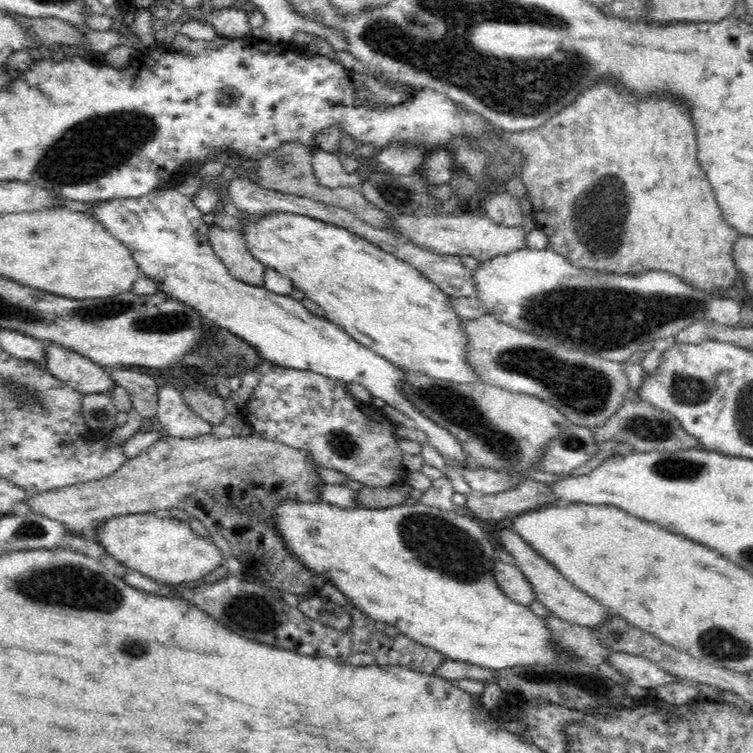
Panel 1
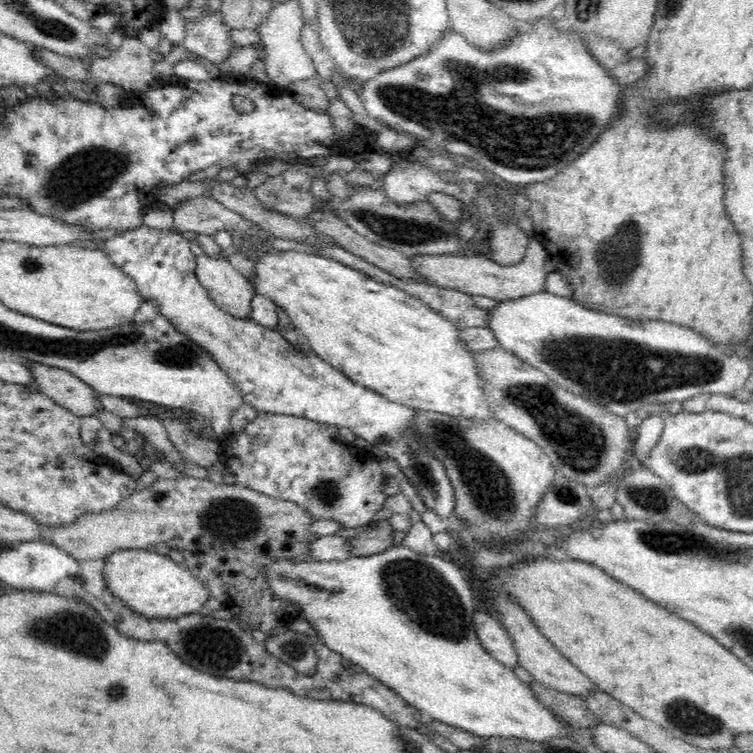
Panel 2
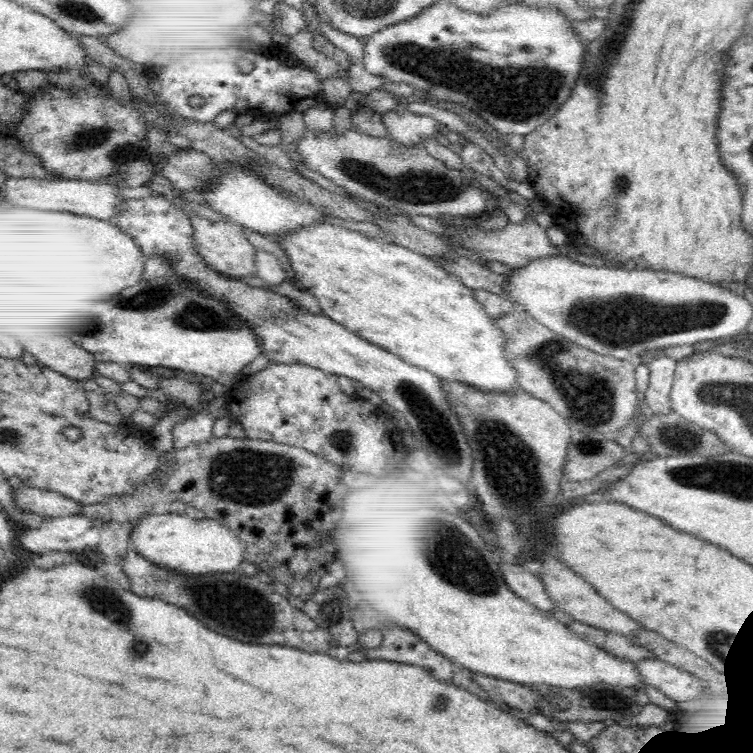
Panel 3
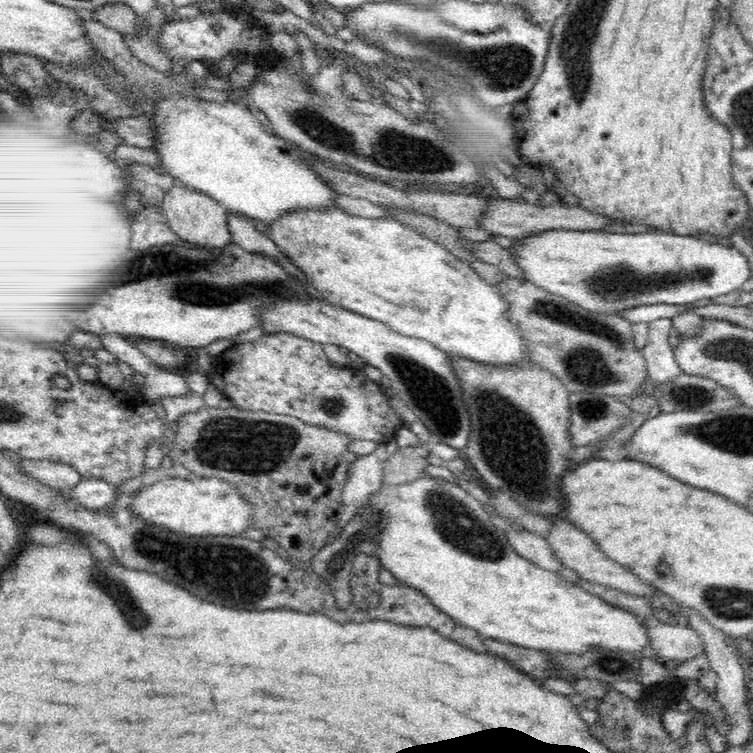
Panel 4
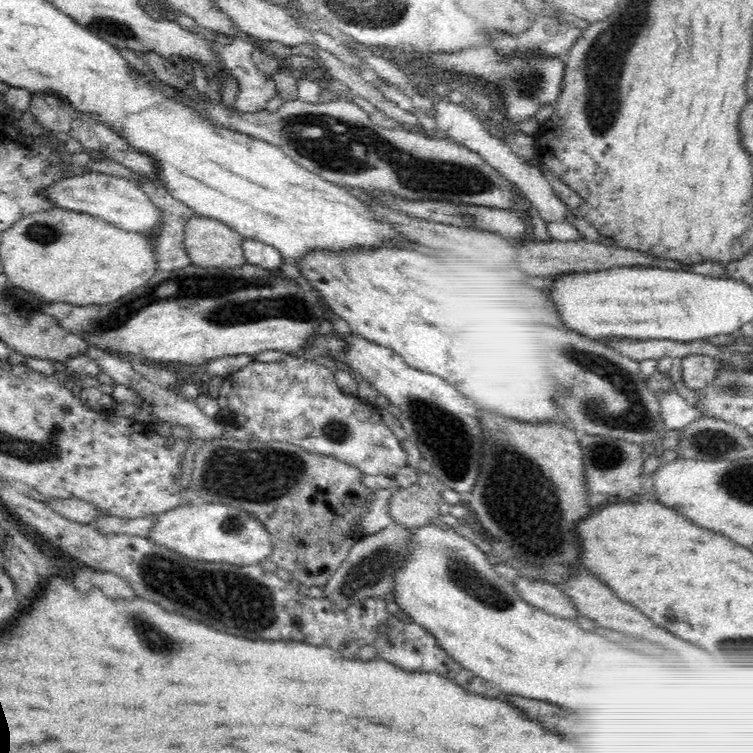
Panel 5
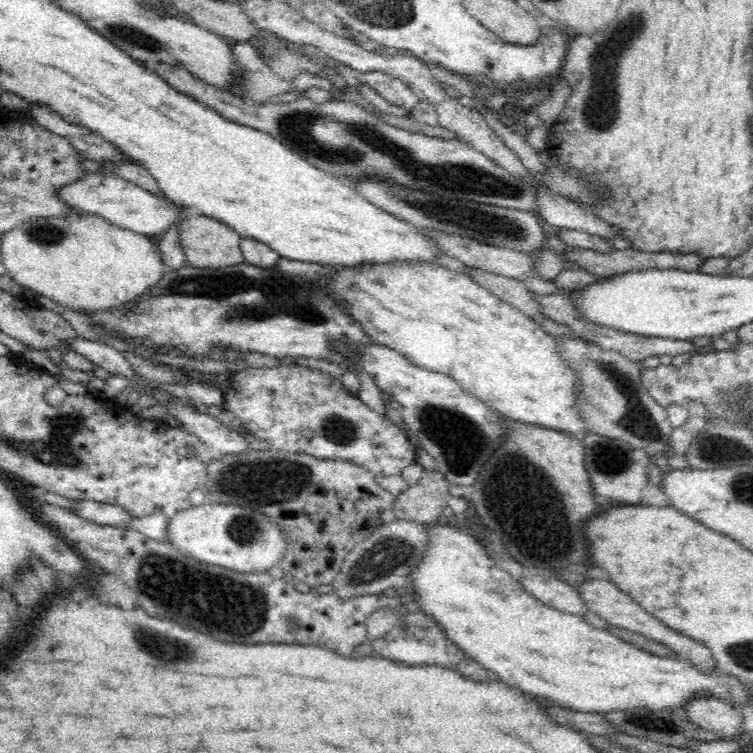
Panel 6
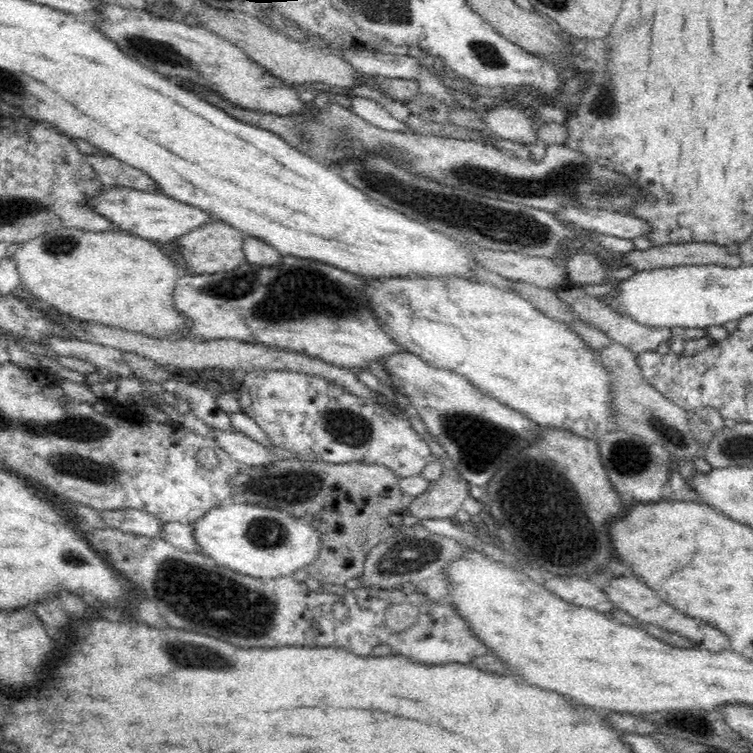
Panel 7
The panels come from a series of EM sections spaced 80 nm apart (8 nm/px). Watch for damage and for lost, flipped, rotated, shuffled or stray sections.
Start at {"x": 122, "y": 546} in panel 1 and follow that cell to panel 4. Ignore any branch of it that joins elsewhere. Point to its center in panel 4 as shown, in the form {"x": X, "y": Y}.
{"x": 203, "y": 506}

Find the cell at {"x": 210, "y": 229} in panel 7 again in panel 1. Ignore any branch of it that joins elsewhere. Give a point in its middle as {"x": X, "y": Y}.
{"x": 229, "y": 247}

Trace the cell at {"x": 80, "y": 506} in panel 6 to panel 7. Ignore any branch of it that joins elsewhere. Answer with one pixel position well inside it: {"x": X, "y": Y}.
{"x": 138, "y": 522}

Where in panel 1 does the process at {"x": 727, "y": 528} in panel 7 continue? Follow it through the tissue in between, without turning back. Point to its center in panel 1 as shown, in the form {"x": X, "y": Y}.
{"x": 690, "y": 597}

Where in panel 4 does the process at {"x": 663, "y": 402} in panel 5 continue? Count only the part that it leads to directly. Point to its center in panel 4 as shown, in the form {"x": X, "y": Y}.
{"x": 659, "y": 354}

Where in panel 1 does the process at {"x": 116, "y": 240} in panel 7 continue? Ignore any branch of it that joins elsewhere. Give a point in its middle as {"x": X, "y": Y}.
{"x": 65, "y": 251}

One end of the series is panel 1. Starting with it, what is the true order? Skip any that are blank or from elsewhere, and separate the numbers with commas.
1, 2, 3, 4, 5, 6, 7

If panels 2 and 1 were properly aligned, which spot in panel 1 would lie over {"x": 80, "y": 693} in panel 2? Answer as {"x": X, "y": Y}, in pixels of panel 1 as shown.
{"x": 95, "y": 646}

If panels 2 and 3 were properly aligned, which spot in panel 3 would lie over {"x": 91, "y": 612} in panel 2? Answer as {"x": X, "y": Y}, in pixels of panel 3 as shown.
{"x": 108, "y": 575}

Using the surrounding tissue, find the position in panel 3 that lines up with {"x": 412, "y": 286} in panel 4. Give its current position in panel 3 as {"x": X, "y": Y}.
{"x": 430, "y": 318}

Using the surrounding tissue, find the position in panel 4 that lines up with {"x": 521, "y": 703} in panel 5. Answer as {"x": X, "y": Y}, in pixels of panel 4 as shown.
{"x": 519, "y": 654}

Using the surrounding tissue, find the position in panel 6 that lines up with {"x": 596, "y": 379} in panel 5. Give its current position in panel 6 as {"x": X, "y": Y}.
{"x": 596, "y": 378}

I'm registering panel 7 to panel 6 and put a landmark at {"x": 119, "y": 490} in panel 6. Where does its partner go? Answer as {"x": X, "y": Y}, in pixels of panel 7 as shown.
{"x": 132, "y": 496}

